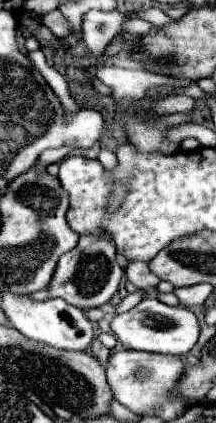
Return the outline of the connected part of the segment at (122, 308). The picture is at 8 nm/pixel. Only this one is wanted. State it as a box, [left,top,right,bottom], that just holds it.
[118,290,144,312]

